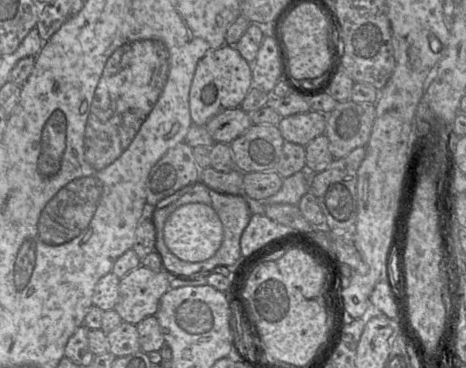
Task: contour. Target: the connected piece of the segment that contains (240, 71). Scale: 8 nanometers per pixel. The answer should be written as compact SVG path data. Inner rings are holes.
M224 44L206 53L197 63L189 93L192 123L205 126L218 113L240 107L253 86L251 64L234 45Z

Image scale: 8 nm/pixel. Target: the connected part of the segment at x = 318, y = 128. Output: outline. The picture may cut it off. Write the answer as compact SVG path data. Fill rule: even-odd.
M310 110L282 117L279 130L287 142L306 146L314 138L325 134L326 115Z

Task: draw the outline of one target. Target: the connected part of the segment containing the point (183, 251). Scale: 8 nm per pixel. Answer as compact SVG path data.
M187 203L177 208L164 225L164 242L169 251L182 261L202 262L213 257L223 240L221 220L211 205Z

